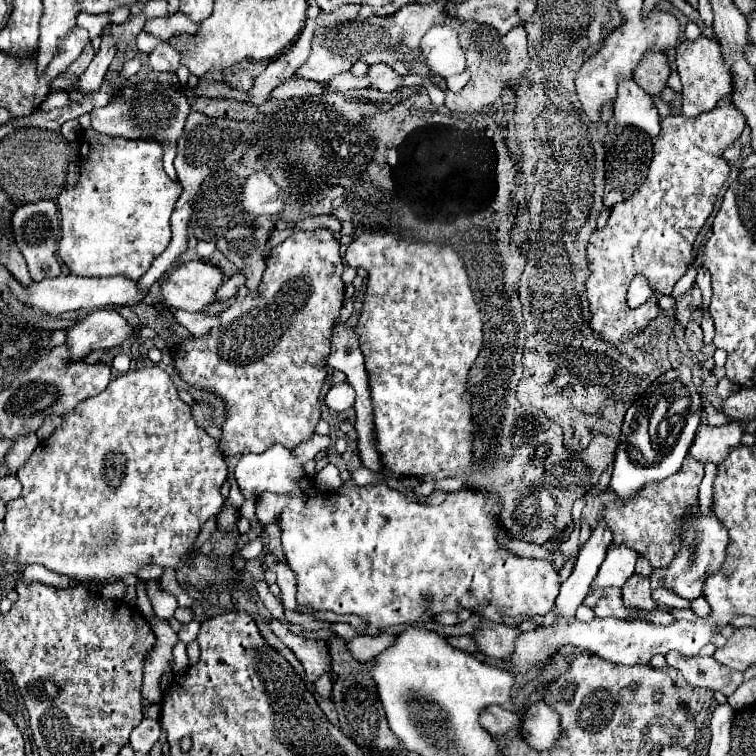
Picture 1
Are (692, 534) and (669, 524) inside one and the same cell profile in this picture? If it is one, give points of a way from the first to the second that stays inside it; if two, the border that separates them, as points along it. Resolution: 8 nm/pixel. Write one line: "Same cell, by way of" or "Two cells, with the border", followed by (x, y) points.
Two cells, with the border (654, 570), (667, 568), (676, 558), (677, 552), (679, 552), (682, 546), (681, 522), (700, 511)

